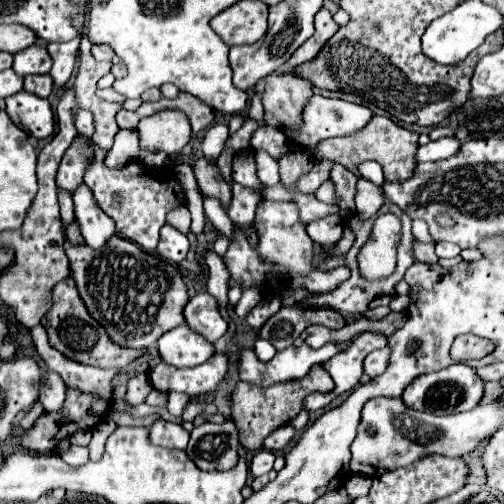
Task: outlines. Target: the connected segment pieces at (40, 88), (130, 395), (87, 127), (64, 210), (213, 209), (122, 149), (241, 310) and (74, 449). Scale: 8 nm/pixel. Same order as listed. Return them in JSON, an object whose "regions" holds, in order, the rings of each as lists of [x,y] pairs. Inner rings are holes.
{"regions":[[[[49,74],[45,76],[27,76],[25,78],[25,90],[39,96],[39,98],[49,98],[53,90],[53,80]]],[[[137,374],[137,376],[133,376],[131,380],[129,380],[129,384],[127,384],[127,396],[125,396],[125,400],[131,404],[131,406],[137,406],[137,404],[141,404],[141,402],[145,402],[145,394],[147,392],[151,392],[153,388],[151,388],[151,384],[149,384],[149,378],[147,378],[147,374]]],[[[87,110],[77,112],[75,126],[77,126],[79,134],[83,134],[83,136],[89,136],[89,138],[91,138],[91,134],[93,134],[93,116],[91,116],[91,112],[87,112]]],[[[59,188],[59,204],[61,204],[61,224],[63,224],[63,228],[67,228],[73,222],[73,200],[71,200],[71,192]]],[[[205,198],[205,216],[219,232],[223,232],[229,241],[232,240],[234,233],[233,222],[231,222],[227,212],[223,210],[223,206],[215,198]]],[[[121,130],[115,138],[113,148],[107,152],[105,162],[109,168],[133,162],[139,158],[139,136],[137,130]]],[[[250,287],[243,291],[242,297],[235,306],[238,316],[244,317],[250,310],[263,299],[263,295],[258,287]]],[[[71,446],[63,456],[61,456],[69,466],[83,466],[89,462],[89,450],[85,446]]]]}

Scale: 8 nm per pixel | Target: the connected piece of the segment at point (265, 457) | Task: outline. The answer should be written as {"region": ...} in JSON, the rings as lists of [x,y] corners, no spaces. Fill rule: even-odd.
{"region":[[[261,448],[255,458],[251,460],[251,472],[253,476],[263,476],[263,474],[269,474],[273,470],[273,462],[275,462],[275,454]]]}

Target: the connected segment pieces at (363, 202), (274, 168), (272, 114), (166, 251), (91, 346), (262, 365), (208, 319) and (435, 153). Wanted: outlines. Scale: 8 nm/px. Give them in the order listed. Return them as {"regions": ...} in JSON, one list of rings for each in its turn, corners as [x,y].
{"regions":[[[[361,178],[361,180],[357,182],[357,196],[355,196],[355,202],[357,202],[357,216],[359,216],[359,222],[369,220],[371,216],[377,214],[377,210],[379,210],[381,204],[383,204],[381,188],[375,186],[373,182]]],[[[263,150],[255,152],[257,176],[265,186],[274,186],[279,182],[279,162]]],[[[277,70],[265,78],[263,88],[263,106],[265,106],[265,122],[275,128],[287,130],[301,124],[301,112],[307,100],[313,96],[313,88],[309,80],[295,76],[289,70]]],[[[165,224],[161,228],[161,240],[159,240],[159,246],[157,246],[157,252],[171,264],[179,264],[185,260],[187,252],[189,252],[189,238],[187,234],[181,234],[177,228]]],[[[71,276],[67,280],[61,280],[61,282],[55,284],[55,288],[53,288],[53,306],[45,314],[43,326],[49,332],[49,344],[55,350],[59,350],[63,356],[67,356],[75,362],[81,362],[81,364],[121,370],[127,364],[131,364],[133,360],[137,360],[139,356],[147,354],[147,350],[135,352],[135,348],[119,348],[117,344],[111,344],[111,338],[107,336],[107,332],[103,332],[103,326],[99,326],[97,320],[93,320],[89,316],[83,300],[77,292],[75,280]]],[[[325,344],[323,348],[289,346],[275,354],[273,360],[261,362],[251,350],[243,350],[239,358],[239,376],[243,382],[257,386],[271,386],[277,382],[291,382],[303,378],[311,366],[333,358],[339,352],[337,344]]],[[[207,292],[197,294],[189,300],[189,304],[185,306],[185,320],[197,334],[205,336],[211,342],[219,340],[229,328],[227,320],[219,312],[217,300]]],[[[439,138],[435,142],[427,142],[425,146],[417,148],[415,160],[417,162],[435,162],[453,156],[461,148],[457,138]]]]}

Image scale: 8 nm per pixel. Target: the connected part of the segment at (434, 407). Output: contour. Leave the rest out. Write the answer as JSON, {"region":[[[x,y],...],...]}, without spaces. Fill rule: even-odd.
{"region":[[[451,364],[447,368],[441,368],[439,372],[423,374],[415,378],[403,392],[403,402],[419,412],[431,412],[435,416],[449,416],[459,414],[475,408],[483,398],[483,380],[477,376],[477,372],[467,364]]]}

